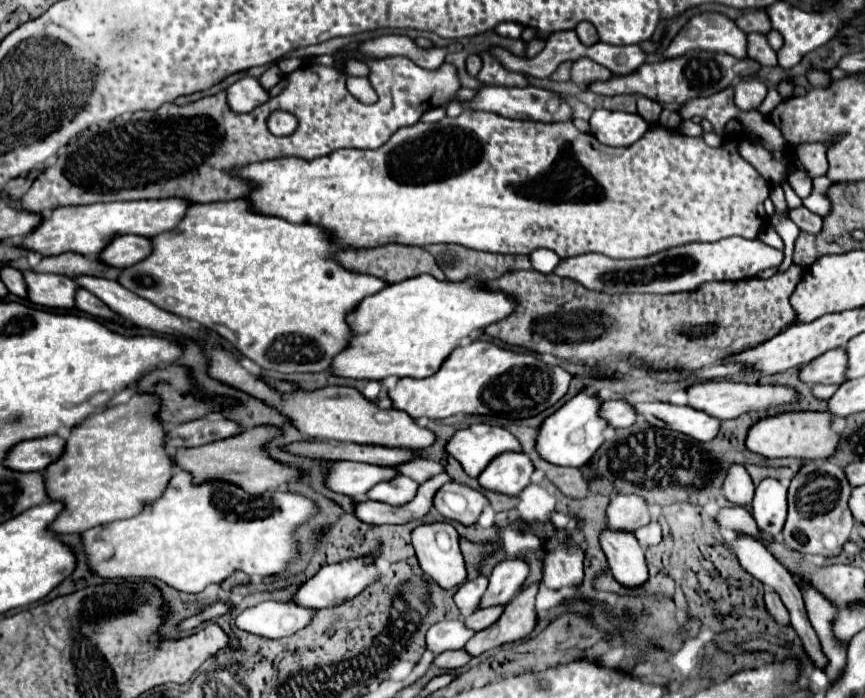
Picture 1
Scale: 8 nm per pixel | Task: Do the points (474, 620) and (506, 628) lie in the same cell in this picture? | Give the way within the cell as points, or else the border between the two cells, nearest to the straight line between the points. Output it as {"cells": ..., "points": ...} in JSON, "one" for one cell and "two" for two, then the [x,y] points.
{"cells":"two","points":[[477,631],[485,630],[488,629],[490,626],[495,625],[495,623],[499,621],[500,616],[504,613],[505,605]]}

